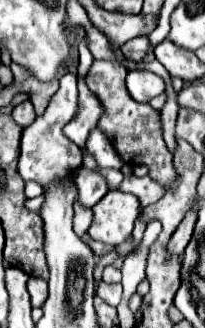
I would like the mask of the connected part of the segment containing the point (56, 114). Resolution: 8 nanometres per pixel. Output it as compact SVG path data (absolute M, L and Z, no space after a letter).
M64 74L60 78L60 88L52 96L46 112L38 116L28 128L22 130L22 142L20 142L20 162L18 162L18 174L24 182L32 180L38 182L42 188L54 184L63 178L68 170L75 171L82 165L82 152L63 134L63 127L74 118L74 112L78 112L78 90L76 90L76 74Z

